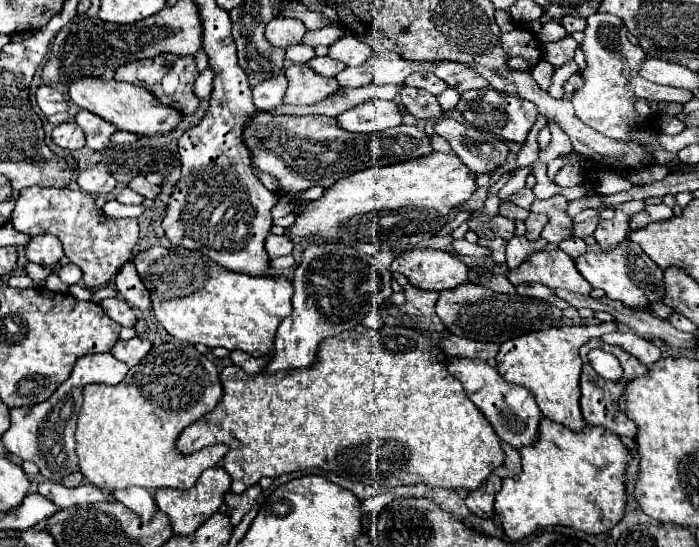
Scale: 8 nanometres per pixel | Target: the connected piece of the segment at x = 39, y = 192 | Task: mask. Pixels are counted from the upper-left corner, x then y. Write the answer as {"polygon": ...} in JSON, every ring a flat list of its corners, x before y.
{"polygon":[[30,186,20,192,16,208,10,218,12,226,24,234,54,234,64,246,64,254,84,272,84,286,96,290,106,284,118,270,130,260,132,250,138,242,136,218,110,218,100,220,94,196,70,188,42,188]]}

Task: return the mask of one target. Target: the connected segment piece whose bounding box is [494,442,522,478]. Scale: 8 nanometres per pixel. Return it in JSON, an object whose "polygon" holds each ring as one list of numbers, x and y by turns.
{"polygon":[[506,442,502,444,504,452,506,452,506,460,504,460,504,466,500,466,498,470,494,470,494,474,498,474,500,478,508,478,508,476,518,476,520,470,522,470,522,464,520,464,520,452,512,446,508,446]]}

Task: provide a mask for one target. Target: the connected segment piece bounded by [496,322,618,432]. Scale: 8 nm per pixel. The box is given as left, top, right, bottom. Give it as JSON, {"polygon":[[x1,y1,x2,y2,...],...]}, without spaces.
{"polygon":[[616,322,596,324,596,326,564,326,564,328,546,328,522,334,514,340,508,340,500,346,496,356,498,374,512,382,528,388,534,392,536,402,542,414,574,432,586,428,586,422,580,412,580,372,582,372,582,358,578,354,580,346,586,344,590,338,600,338,602,334,616,332]]}

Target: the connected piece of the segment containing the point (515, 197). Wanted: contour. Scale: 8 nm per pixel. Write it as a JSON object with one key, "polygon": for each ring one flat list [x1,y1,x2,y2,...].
{"polygon":[[522,188,518,194,512,194,510,196,510,202,514,202,516,206,522,206,522,208,530,206,532,200,534,200,534,192,530,188]]}

